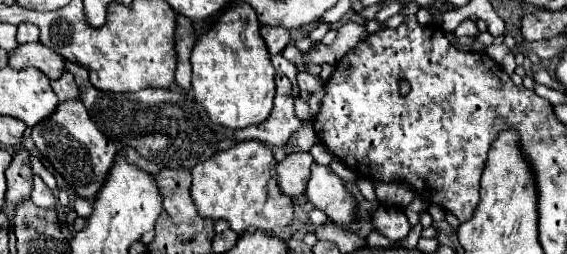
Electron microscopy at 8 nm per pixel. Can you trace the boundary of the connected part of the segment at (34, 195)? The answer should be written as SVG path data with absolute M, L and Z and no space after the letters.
M31 192L31 200L39 208L57 208L57 200L55 200L53 192Z

